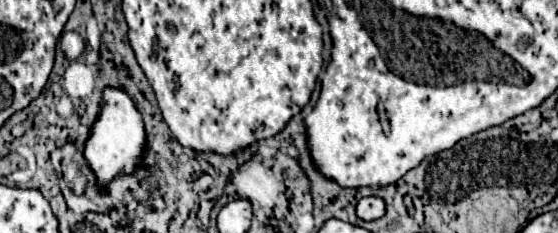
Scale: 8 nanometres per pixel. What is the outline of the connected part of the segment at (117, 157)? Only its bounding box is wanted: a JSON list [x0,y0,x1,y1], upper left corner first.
[85,89,145,185]

